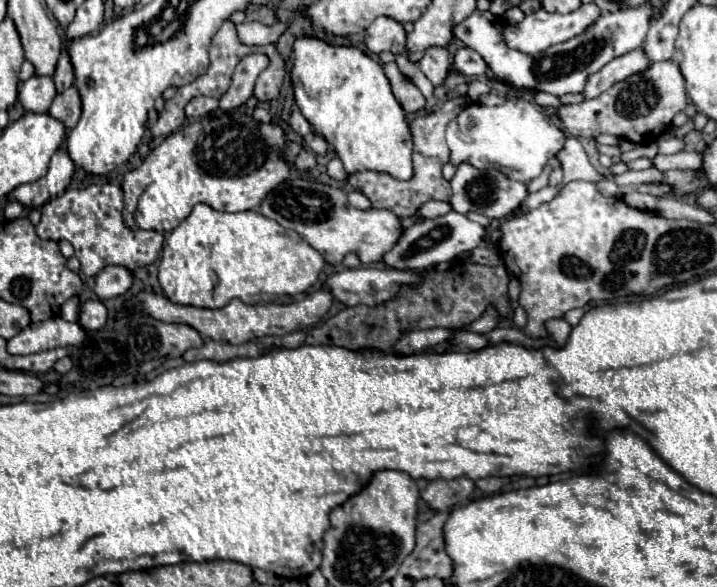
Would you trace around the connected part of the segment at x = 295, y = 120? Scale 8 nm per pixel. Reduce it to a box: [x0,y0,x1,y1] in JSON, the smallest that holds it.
[290,108,312,136]

